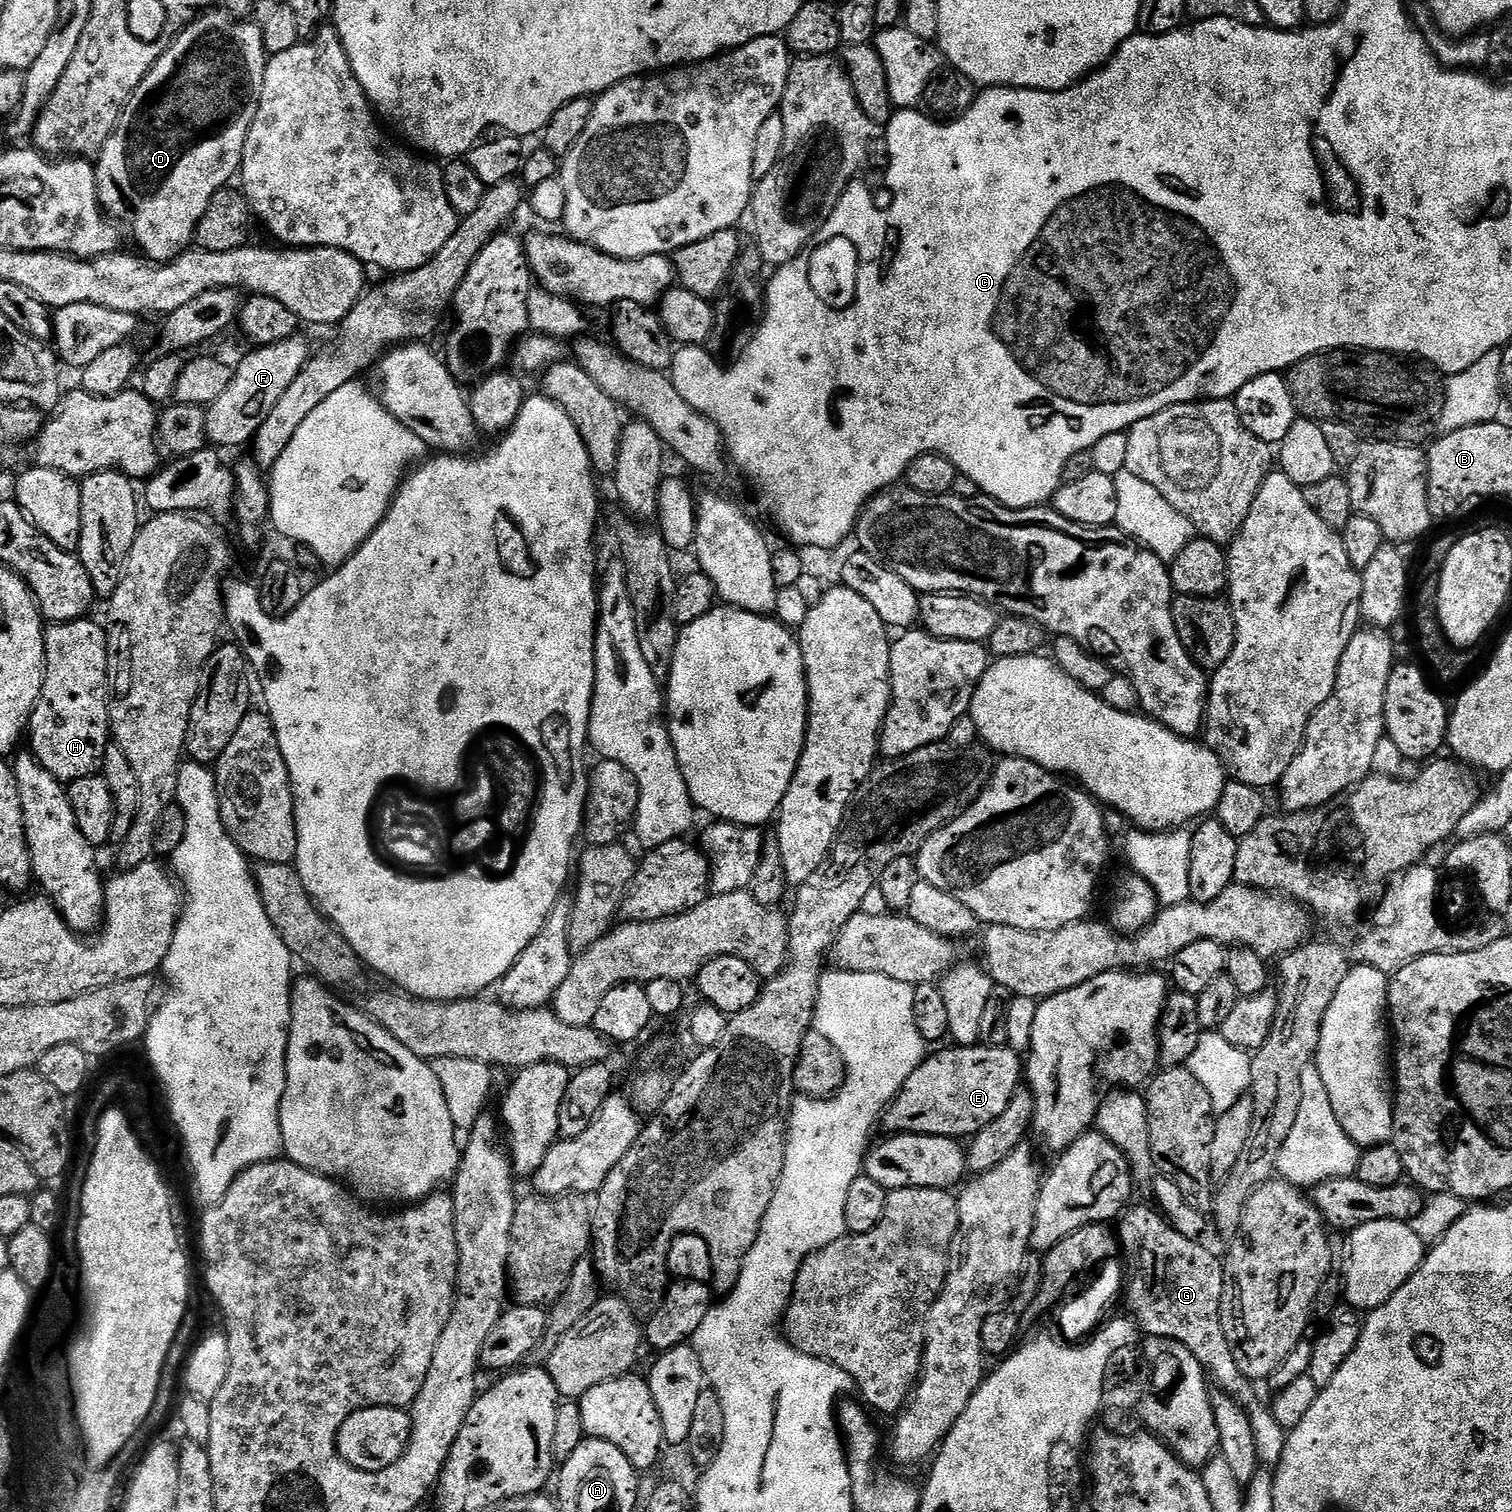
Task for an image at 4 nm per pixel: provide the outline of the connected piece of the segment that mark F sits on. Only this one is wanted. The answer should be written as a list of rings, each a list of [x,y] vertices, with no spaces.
[[[297,334],[277,344],[253,347],[252,353],[242,357],[240,365],[235,365],[230,386],[226,386],[226,390],[222,390],[222,394],[218,394],[216,401],[206,409],[204,434],[209,445],[225,450],[240,448],[243,444],[245,447],[251,441],[262,426],[266,414],[270,414],[278,398],[286,394],[286,386],[298,378],[310,359],[308,344],[302,336]]]

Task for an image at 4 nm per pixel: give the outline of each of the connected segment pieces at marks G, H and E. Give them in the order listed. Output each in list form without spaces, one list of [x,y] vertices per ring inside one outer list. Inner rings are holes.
[[[1151,1207],[1131,1208],[1118,1220],[1118,1252],[1126,1277],[1126,1298],[1128,1296],[1131,1319],[1136,1321],[1145,1337],[1168,1338],[1186,1346],[1186,1350],[1198,1358],[1211,1383],[1215,1387],[1217,1384],[1223,1395],[1231,1396],[1244,1409],[1253,1430],[1261,1465],[1279,1464],[1286,1429],[1274,1422],[1269,1405],[1260,1404],[1256,1397],[1253,1381],[1238,1370],[1238,1362],[1234,1362],[1234,1354],[1220,1322],[1220,1303],[1224,1293],[1221,1257],[1216,1257],[1204,1242],[1178,1234],[1178,1230],[1174,1230],[1159,1211]]]
[[[92,618],[72,620],[68,624],[52,624],[44,634],[44,654],[44,687],[40,690],[38,707],[30,717],[31,755],[49,775],[60,782],[95,776],[110,743],[107,631],[103,627],[99,628]]]
[[[975,1043],[970,1044],[967,1046],[951,1046],[952,1048],[944,1048],[941,1047],[939,1050],[941,1052],[936,1052],[933,1054],[925,1055],[924,1060],[920,1063],[919,1066],[914,1070],[914,1074],[910,1074],[910,1078],[906,1078],[906,1082],[904,1083],[904,1089],[897,1094],[897,1096],[891,1100],[888,1104],[888,1109],[885,1110],[884,1115],[882,1117],[882,1128],[885,1128],[885,1133],[888,1134],[899,1134],[901,1132],[909,1132],[910,1134],[926,1134],[927,1136],[951,1136],[953,1138],[971,1138],[974,1134],[978,1134],[978,1130],[982,1130],[982,1126],[990,1126],[990,1122],[994,1122],[994,1118],[999,1118],[1004,1111],[1006,1111],[1006,1106],[1010,1106],[1010,1098],[1014,1098],[1014,1094],[1016,1093],[1016,1089],[1021,1087],[1022,1084],[1022,1056],[1021,1053],[1014,1051],[1010,1047],[1003,1047],[1003,1048],[988,1048],[982,1043]]]

